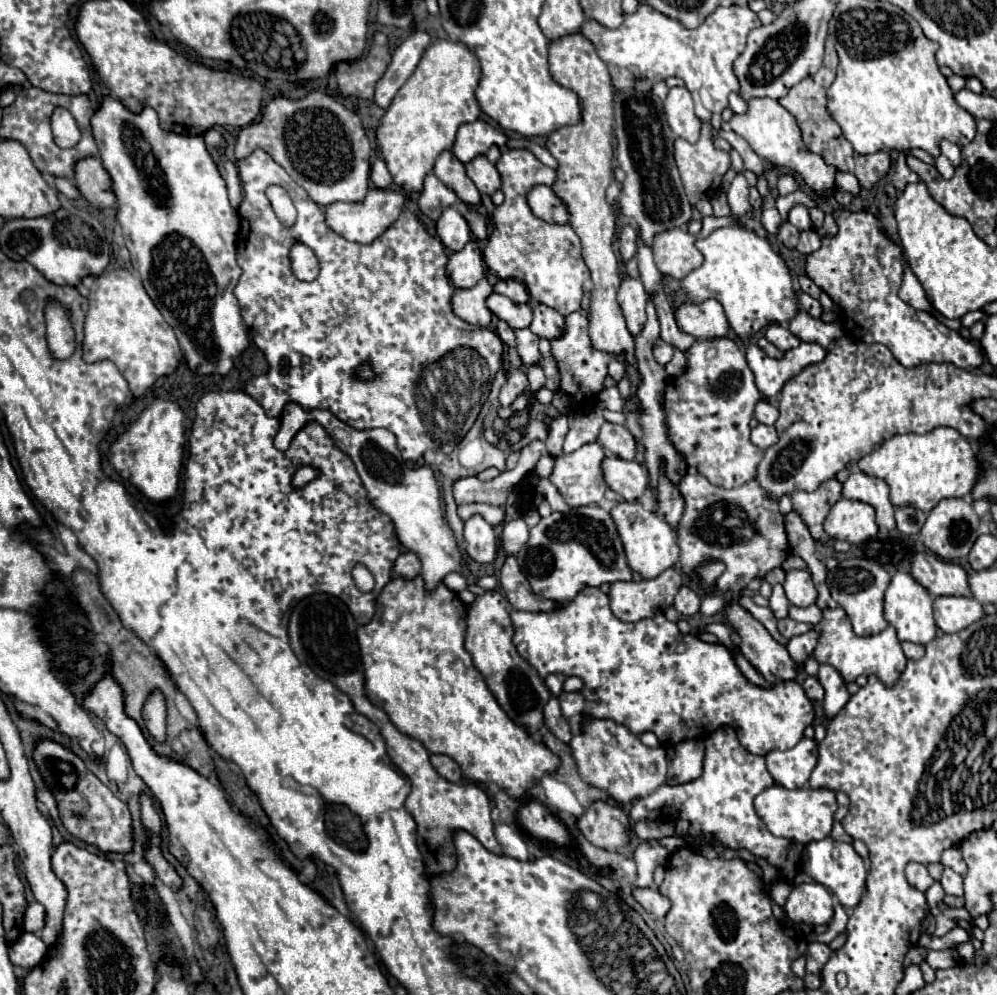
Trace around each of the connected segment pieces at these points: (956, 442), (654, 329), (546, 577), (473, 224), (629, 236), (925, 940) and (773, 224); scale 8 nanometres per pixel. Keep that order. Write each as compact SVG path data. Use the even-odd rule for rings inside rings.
M938 427L924 435L904 433L886 439L878 449L858 461L858 469L888 483L892 505L912 505L928 513L940 503L940 499L966 497L978 479L980 463L966 437L956 429Z
M648 301L646 313L648 313L648 321L646 321L642 333L634 337L634 341L636 341L638 371L642 375L642 383L640 383L640 389L638 389L638 399L640 399L642 411L638 415L638 423L640 423L642 439L644 439L644 447L646 447L646 465L648 465L648 471L650 471L652 495L656 499L656 483L658 483L658 475L660 475L660 471L658 471L660 461L666 461L666 475L668 475L668 479L672 483L678 483L682 479L682 473L688 469L688 465L684 463L684 457L668 443L668 437L666 437L666 425L664 425L664 413L662 413L662 395L664 395L668 373L666 373L666 369L660 363L656 363L656 359L652 355L654 341L660 337L660 325L658 325L658 317L656 317L656 309L654 309L652 301Z
M598 505L572 509L572 513L552 513L530 529L530 539L516 555L532 591L542 599L568 603L586 585L630 581L632 571L626 563L622 541L618 537L612 515Z
M456 201L454 207L460 211L460 215L464 215L464 219L468 221L472 233L474 233L478 239L486 239L486 235L488 235L488 233L486 233L486 219L484 219L474 207L466 205L464 201Z
M626 225L618 237L618 243L620 243L620 255L624 261L630 261L634 255L636 255L636 231L634 227Z
M955 927L941 937L934 937L932 934L923 933L918 945L928 950L946 950L958 946L970 939L969 933L961 927Z
M766 207L766 209L762 211L762 225L764 225L764 229L766 229L768 233L776 235L780 223L782 223L782 217L780 217L780 213L778 213L776 207Z

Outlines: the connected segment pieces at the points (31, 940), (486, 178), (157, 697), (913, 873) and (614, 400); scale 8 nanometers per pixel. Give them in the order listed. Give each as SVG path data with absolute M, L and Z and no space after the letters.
M24 933L16 943L10 945L10 961L24 969L36 967L44 959L44 955L46 955L46 945L34 933Z
M478 155L472 163L466 163L466 173L482 195L492 195L500 187L498 171L484 155Z
M154 691L144 709L144 719L146 719L146 727L152 733L152 737L156 737L158 741L164 741L166 737L166 705L164 705L164 697L160 691Z
M908 863L908 867L906 867L906 879L918 891L926 891L934 883L934 879L928 875L926 867L920 865L920 863Z
M616 387L602 389L600 395L596 395L596 403L598 403L598 407L610 409L610 411L622 411L622 405L624 405Z

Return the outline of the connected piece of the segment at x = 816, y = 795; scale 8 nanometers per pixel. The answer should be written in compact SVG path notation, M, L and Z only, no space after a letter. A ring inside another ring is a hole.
M772 785L754 799L754 807L756 807L756 813L760 815L760 819L764 819L766 827L776 837L786 837L786 839L806 845L810 841L818 841L818 839L824 839L830 835L834 811L836 811L838 803L836 803L834 791L830 791L830 789L802 787L802 789L790 791L790 789L784 789L782 785Z

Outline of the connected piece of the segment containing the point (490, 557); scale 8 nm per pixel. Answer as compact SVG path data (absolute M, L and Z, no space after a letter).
M472 515L464 523L466 553L478 563L492 563L498 553L494 527L488 525L480 515Z

